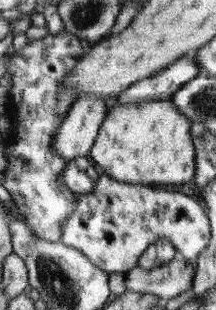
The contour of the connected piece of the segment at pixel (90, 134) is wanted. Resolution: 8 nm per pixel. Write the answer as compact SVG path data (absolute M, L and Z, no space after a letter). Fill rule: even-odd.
M97 95L80 97L55 138L56 151L69 161L88 158L108 113L106 99Z

